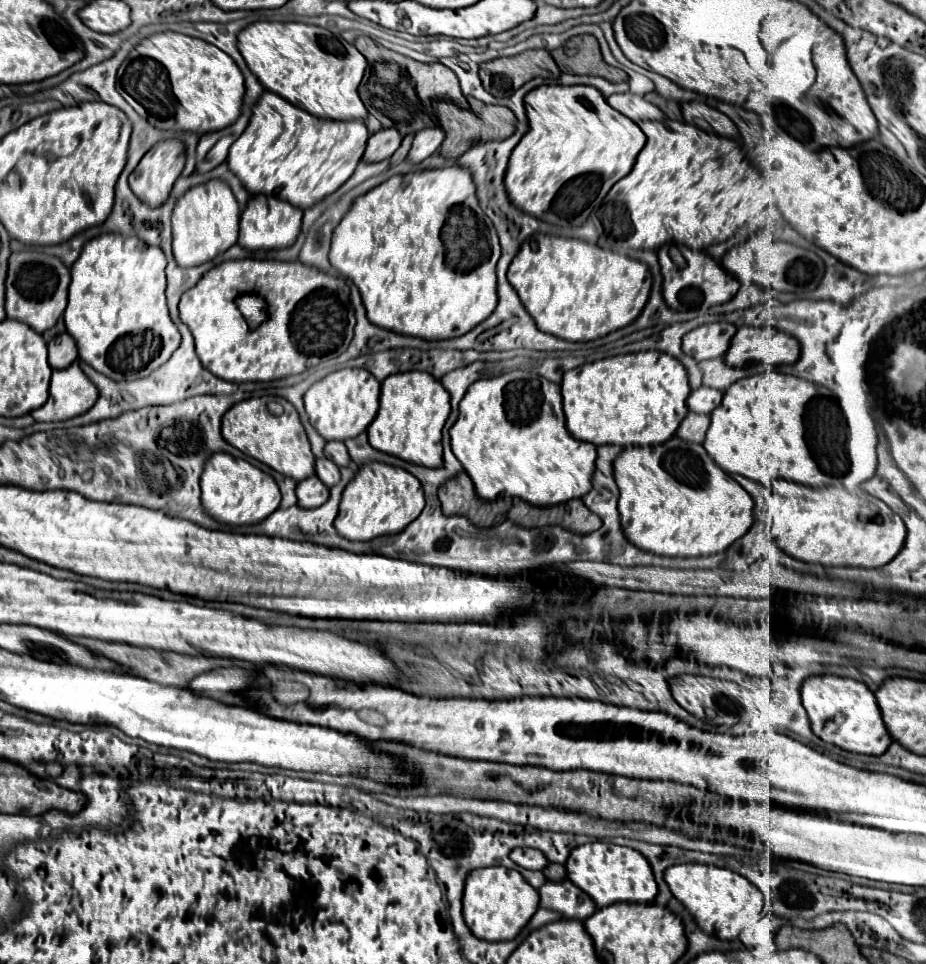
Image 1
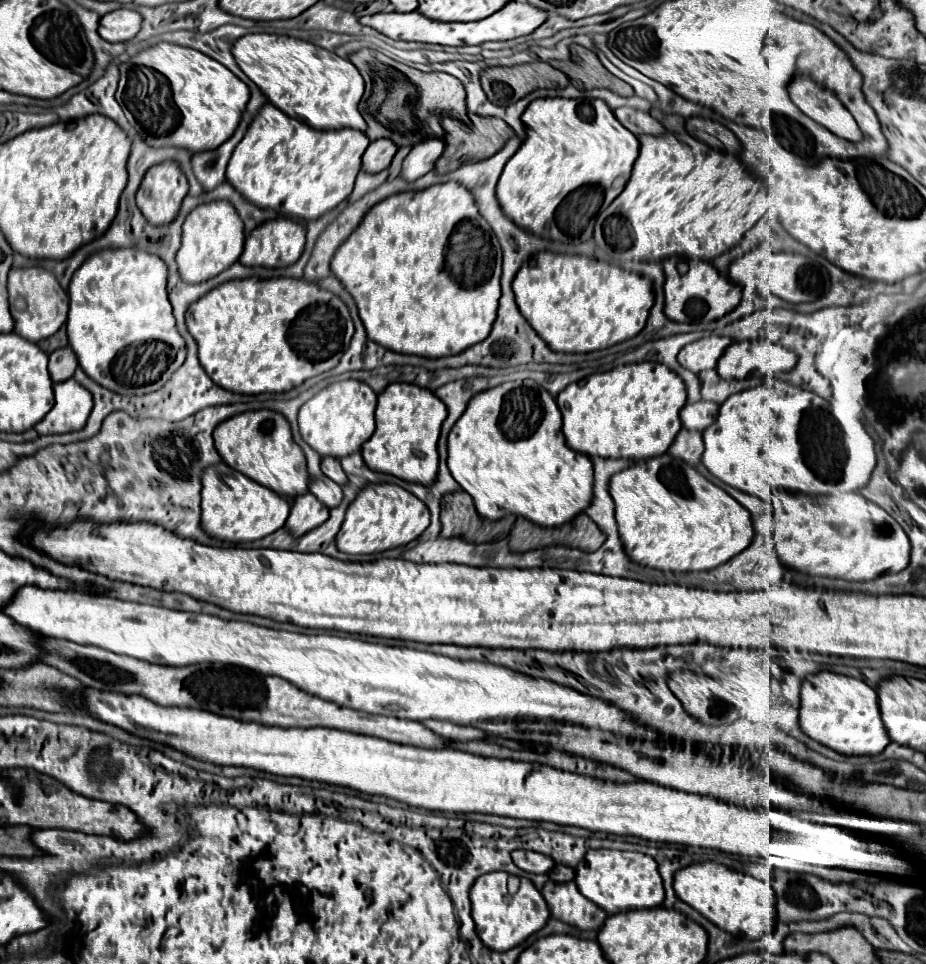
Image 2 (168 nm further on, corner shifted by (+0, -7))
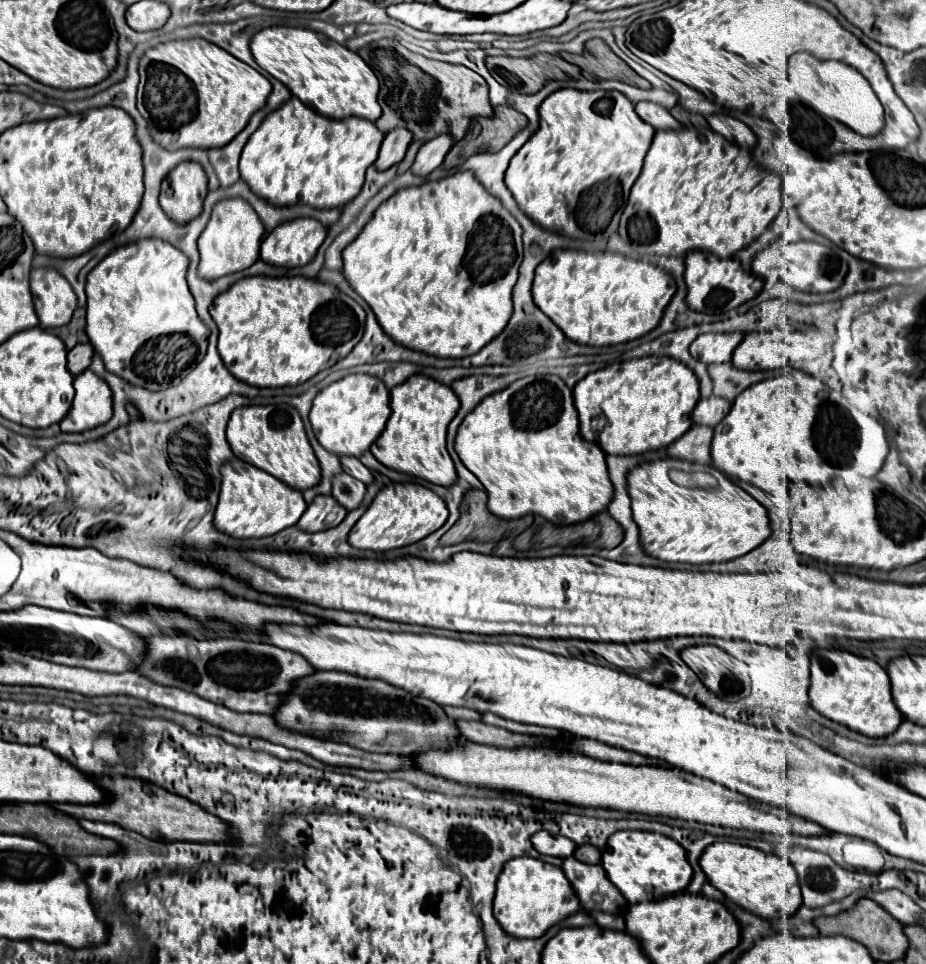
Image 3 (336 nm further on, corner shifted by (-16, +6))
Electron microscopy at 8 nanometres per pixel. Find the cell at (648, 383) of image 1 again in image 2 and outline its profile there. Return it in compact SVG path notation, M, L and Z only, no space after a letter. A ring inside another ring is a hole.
M640 362L618 366L610 372L592 374L570 384L556 396L564 416L566 444L580 454L600 458L652 458L674 442L682 428L680 410L686 404L686 388L680 376L664 364Z

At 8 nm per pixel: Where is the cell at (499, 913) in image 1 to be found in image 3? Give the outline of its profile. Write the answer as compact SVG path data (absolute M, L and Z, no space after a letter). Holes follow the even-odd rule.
M516 857L504 863L504 869L496 883L494 917L508 935L536 939L578 909L580 903L560 867L532 857Z

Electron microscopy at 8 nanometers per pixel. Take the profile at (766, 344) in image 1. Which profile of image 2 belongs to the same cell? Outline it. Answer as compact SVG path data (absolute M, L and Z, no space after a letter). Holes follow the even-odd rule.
M744 340L732 342L718 360L716 372L724 380L744 380L750 372L760 372L766 378L774 378L780 372L788 372L796 366L798 356L770 340Z

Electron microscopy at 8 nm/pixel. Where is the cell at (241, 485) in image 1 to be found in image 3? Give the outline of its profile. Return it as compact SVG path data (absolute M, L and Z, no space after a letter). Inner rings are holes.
M236 457L222 465L222 489L214 515L216 529L236 539L266 537L290 525L296 525L304 511L306 511L306 501L302 493L284 485L280 479L268 475L266 471Z

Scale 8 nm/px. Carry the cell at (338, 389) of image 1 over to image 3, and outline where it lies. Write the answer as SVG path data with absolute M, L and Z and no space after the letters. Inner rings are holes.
M352 373L334 381L326 389L322 389L312 405L310 423L316 433L316 439L336 455L352 455L360 457L382 433L386 421L390 417L390 391L388 387L364 373Z

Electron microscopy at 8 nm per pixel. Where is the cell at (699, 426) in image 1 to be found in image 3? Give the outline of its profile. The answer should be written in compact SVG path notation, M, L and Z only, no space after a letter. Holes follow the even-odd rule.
M694 425L688 429L676 443L668 447L668 455L676 459L686 459L692 463L704 463L710 465L710 449L712 449L712 437L714 429L706 425Z

